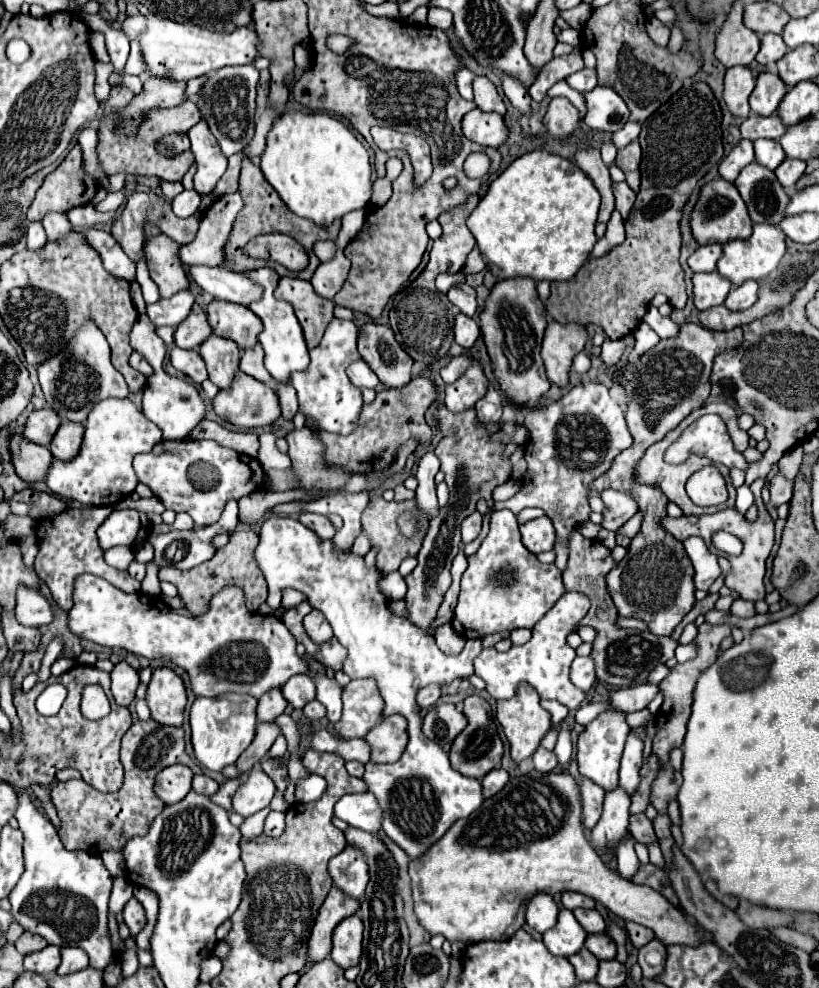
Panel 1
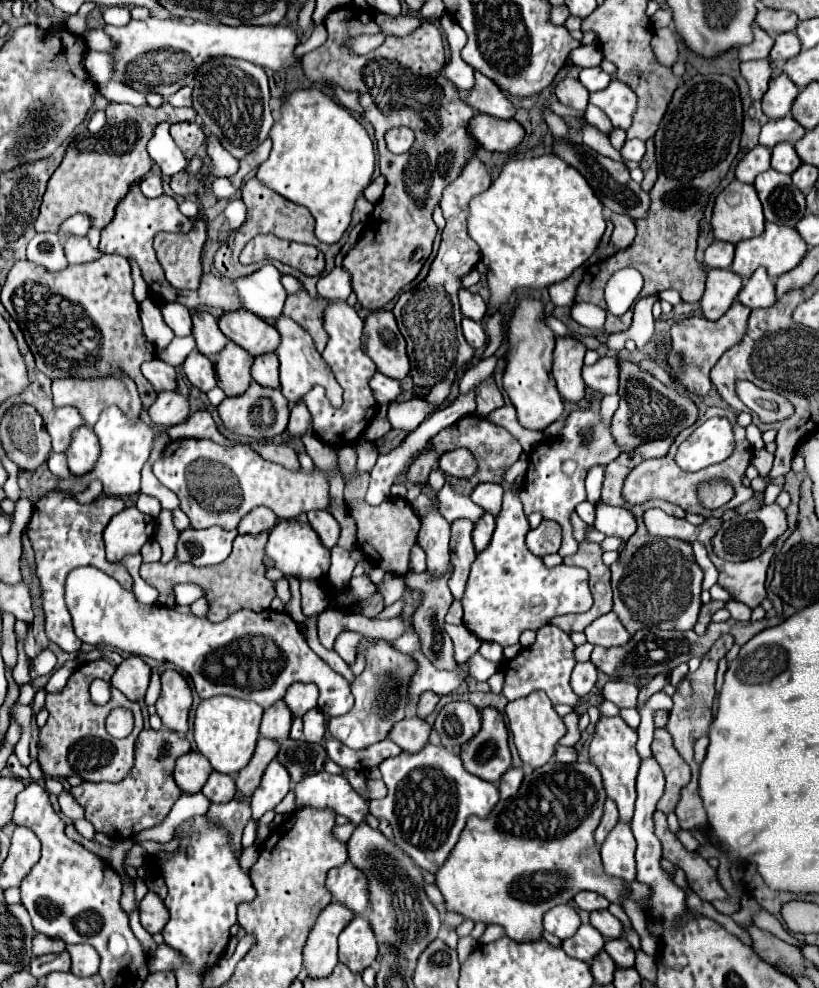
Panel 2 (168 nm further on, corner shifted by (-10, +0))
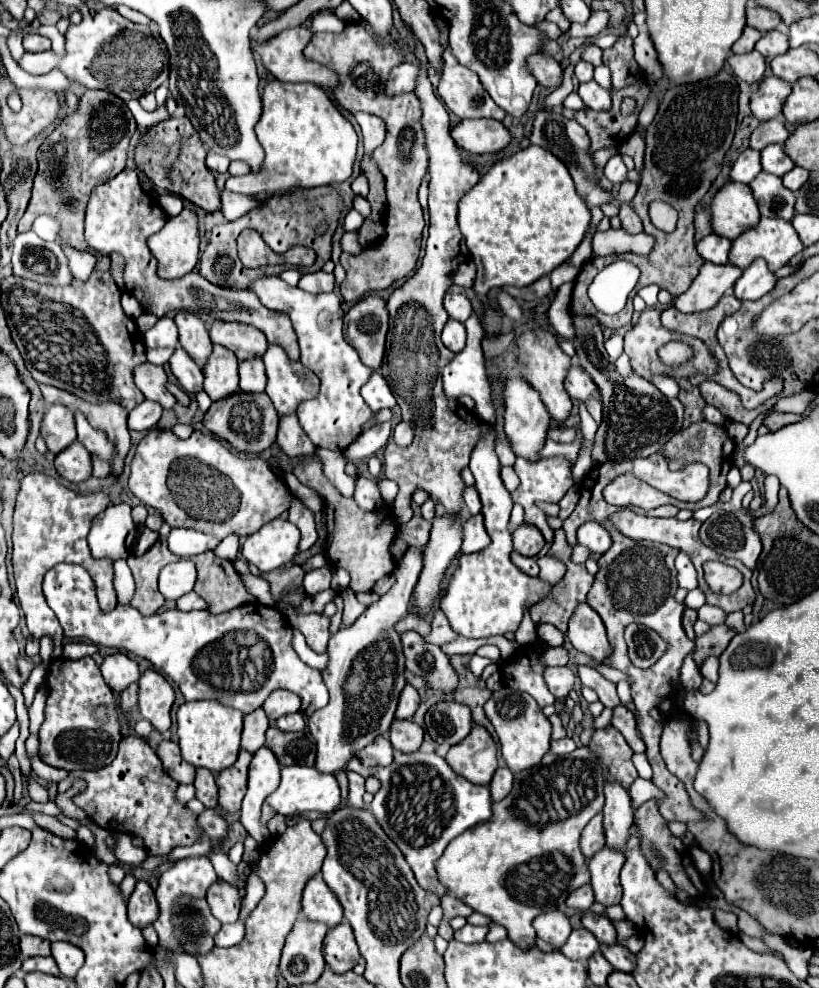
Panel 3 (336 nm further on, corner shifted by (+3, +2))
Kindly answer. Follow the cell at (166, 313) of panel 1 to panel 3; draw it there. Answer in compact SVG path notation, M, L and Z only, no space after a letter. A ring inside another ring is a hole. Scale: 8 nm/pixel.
M161 317L157 321L155 327L151 327L145 335L143 341L149 349L155 347L167 347L167 349L175 349L179 345L177 341L177 329L175 329L175 321L171 317Z

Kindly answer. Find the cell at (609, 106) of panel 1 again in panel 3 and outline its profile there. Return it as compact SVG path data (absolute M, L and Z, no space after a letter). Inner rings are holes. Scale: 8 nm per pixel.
M597 81L581 83L577 89L583 103L593 111L607 111L611 107L611 91L603 89Z

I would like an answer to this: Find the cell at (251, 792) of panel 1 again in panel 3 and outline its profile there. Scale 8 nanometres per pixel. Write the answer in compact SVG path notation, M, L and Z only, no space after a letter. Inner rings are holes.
M265 745L257 749L249 765L249 785L241 805L241 823L257 843L265 843L271 837L269 829L259 823L259 817L265 797L279 787L279 769L281 765L275 753Z

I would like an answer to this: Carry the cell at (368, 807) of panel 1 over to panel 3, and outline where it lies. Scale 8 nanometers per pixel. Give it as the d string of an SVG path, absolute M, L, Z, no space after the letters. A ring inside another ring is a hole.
M285 765L281 767L281 785L265 801L271 805L275 813L281 813L285 817L299 811L333 813L339 807L341 793L337 779L333 775L323 775L315 767L307 767L307 765Z

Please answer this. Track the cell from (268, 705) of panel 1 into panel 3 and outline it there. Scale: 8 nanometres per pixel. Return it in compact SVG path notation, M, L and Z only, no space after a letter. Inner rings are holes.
M255 709L253 713L245 715L241 747L247 749L249 753L255 753L261 745L265 745L265 731L267 729L269 729L269 719L263 709Z

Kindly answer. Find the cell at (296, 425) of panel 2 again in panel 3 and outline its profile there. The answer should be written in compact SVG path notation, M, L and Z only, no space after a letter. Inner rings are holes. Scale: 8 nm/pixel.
M295 415L281 417L277 445L287 457L315 457L317 447L307 439Z

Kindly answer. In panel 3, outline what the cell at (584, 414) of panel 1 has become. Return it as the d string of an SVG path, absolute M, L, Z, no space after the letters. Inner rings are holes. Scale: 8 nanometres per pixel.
M517 457L515 461L515 473L521 479L521 485L511 493L513 503L519 503L525 509L525 523L527 525L535 525L545 541L553 541L553 531L545 521L545 513L539 507L539 503L559 503L561 497L567 493L569 487L573 487L573 481L569 477L569 461L563 457L549 457L549 459L541 459L537 463L531 463L523 457Z

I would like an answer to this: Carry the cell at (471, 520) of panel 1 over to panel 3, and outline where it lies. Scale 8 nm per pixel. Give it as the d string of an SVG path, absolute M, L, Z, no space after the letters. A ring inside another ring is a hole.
M471 515L465 525L463 525L463 547L461 553L475 553L485 549L491 543L485 525L483 525L483 515Z

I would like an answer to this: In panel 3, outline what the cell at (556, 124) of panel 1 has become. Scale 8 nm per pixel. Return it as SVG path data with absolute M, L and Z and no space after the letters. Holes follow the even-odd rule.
M547 51L543 53L533 53L533 57L527 57L527 69L531 69L531 75L537 79L537 83L541 83L543 87L557 87L561 85L561 77L563 77L563 69L561 65L553 59L553 55L549 55Z

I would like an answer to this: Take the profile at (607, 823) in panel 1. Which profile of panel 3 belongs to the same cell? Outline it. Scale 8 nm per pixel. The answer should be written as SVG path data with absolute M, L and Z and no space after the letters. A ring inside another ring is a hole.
M603 847L589 861L591 887L595 891L595 901L599 901L605 907L617 905L621 901L619 871L623 863L625 863L625 857L619 851L609 849L609 847Z

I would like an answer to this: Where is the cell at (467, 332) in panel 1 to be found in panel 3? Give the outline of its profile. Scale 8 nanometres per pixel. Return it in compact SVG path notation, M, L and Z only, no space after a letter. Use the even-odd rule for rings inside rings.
M449 319L443 333L441 333L441 341L453 353L463 351L465 349L465 327L463 327L463 323Z

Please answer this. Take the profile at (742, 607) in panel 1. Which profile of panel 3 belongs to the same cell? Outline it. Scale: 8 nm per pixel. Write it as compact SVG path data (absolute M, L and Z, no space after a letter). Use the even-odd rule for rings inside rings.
M703 605L703 607L697 611L697 617L713 627L713 625L721 625L721 623L725 621L727 613L723 613L723 609L717 609L717 607L711 607L711 605Z

